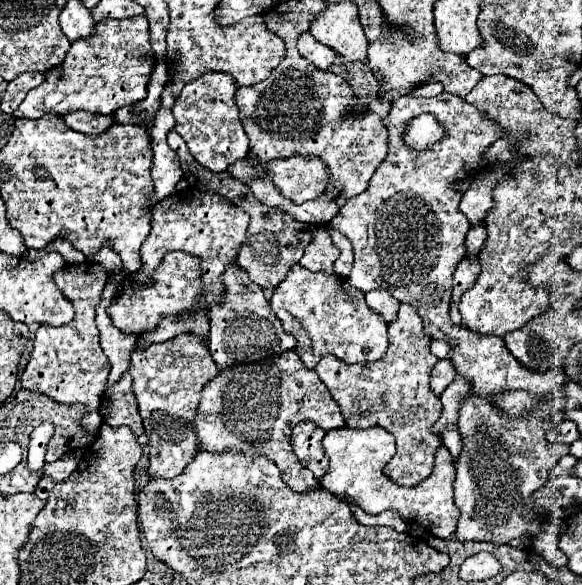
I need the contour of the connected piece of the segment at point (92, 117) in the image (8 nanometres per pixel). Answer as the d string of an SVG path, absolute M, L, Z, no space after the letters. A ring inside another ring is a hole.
M70 112L70 114L64 114L62 118L70 130L84 132L84 134L100 134L110 124L114 124L110 116L100 116L92 112Z

